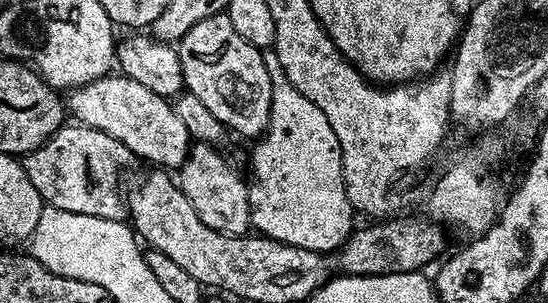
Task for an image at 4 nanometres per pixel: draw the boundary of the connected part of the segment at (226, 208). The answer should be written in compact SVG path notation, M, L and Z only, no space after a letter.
M191 144L189 157L176 170L178 189L188 195L188 203L192 203L196 215L200 215L208 227L224 235L241 237L251 228L248 181L230 166L229 159L222 152L213 145Z

